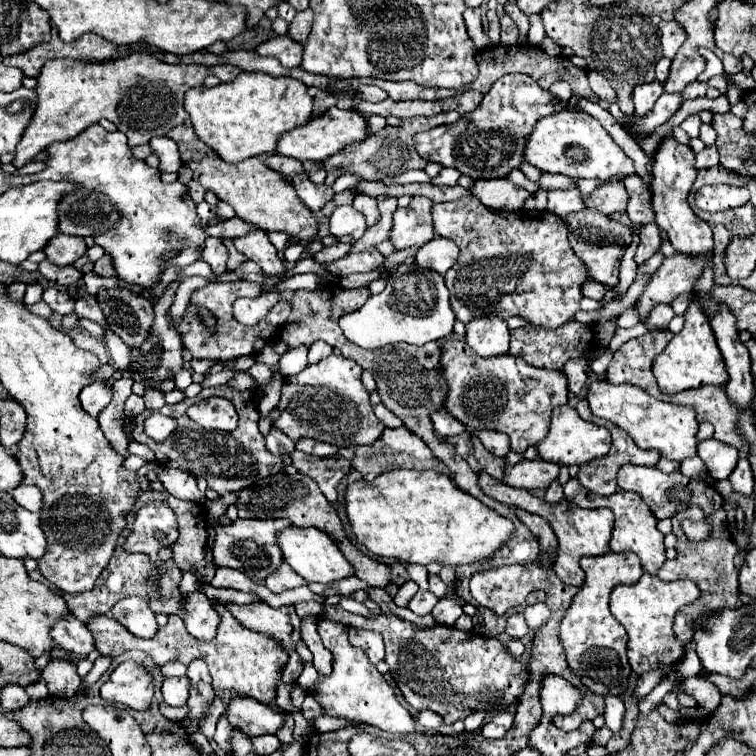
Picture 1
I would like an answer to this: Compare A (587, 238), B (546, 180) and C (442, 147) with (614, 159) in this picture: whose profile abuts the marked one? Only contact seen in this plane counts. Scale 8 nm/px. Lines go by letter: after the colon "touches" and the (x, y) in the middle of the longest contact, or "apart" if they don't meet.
A: apart
B: touches (560, 174)
C: touches (535, 125)

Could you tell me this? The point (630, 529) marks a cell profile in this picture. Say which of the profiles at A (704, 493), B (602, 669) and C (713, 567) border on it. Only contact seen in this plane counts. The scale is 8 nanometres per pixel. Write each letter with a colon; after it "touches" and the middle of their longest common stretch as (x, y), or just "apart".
A: touches (643, 501)
B: touches (634, 553)
C: touches (659, 567)

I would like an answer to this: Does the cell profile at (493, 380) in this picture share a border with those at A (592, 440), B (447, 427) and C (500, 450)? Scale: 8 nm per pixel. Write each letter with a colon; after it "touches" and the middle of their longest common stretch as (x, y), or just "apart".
A: touches (549, 422)
B: touches (454, 417)
C: touches (501, 432)

